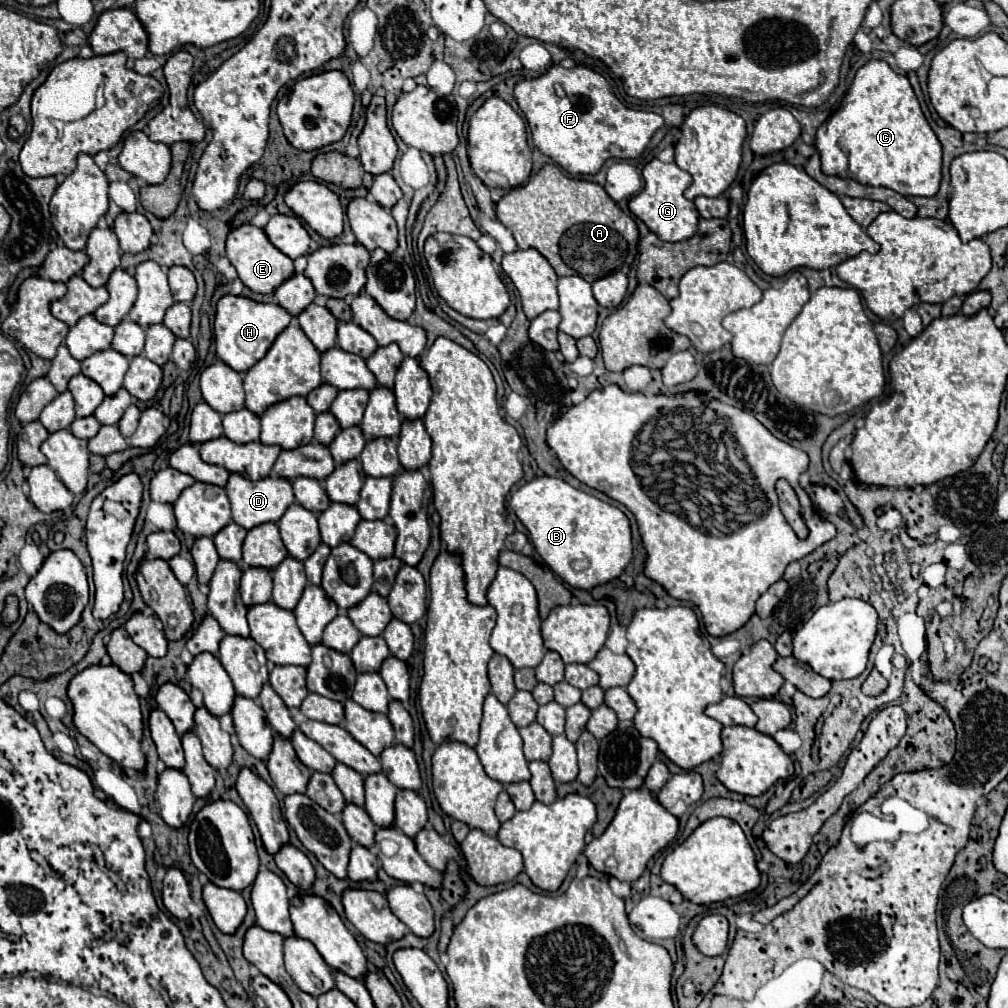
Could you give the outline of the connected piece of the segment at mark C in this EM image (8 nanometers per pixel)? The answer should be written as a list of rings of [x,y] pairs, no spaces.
[[[872,59],[858,69],[842,107],[824,125],[820,125],[816,147],[820,151],[822,171],[826,175],[852,177],[858,183],[888,187],[906,197],[934,197],[940,189],[942,145],[924,117],[908,77],[894,73],[886,61]]]

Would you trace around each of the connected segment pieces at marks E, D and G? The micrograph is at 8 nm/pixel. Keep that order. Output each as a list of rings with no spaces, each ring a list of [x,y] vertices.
[[[248,223],[230,231],[228,241],[226,241],[226,255],[228,255],[230,263],[236,267],[242,283],[254,293],[270,295],[276,291],[276,287],[280,287],[280,283],[284,283],[286,279],[290,279],[294,275],[292,259],[288,255],[284,255],[282,251],[278,251],[262,229],[256,229]]]
[[[236,473],[230,475],[228,485],[226,485],[226,493],[232,505],[232,521],[238,523],[240,527],[244,527],[246,531],[250,531],[252,527],[258,527],[260,523],[276,523],[282,519],[282,515],[286,513],[286,509],[294,503],[294,491],[292,491],[292,483],[288,479],[270,475],[266,479],[260,481],[250,481],[244,479]]]
[[[652,159],[644,167],[642,177],[644,177],[644,189],[628,203],[632,215],[644,221],[644,225],[664,241],[678,243],[690,239],[696,233],[698,219],[700,219],[696,205],[684,197],[684,191],[692,185],[692,175],[682,171],[676,163],[662,163],[658,159]]]

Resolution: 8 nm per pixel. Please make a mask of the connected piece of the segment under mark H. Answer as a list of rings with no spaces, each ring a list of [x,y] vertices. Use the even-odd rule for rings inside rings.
[[[224,295],[218,301],[216,319],[214,319],[214,345],[216,355],[228,367],[238,373],[246,373],[252,365],[256,365],[272,347],[276,337],[290,325],[292,317],[276,303],[256,303],[248,297]]]

